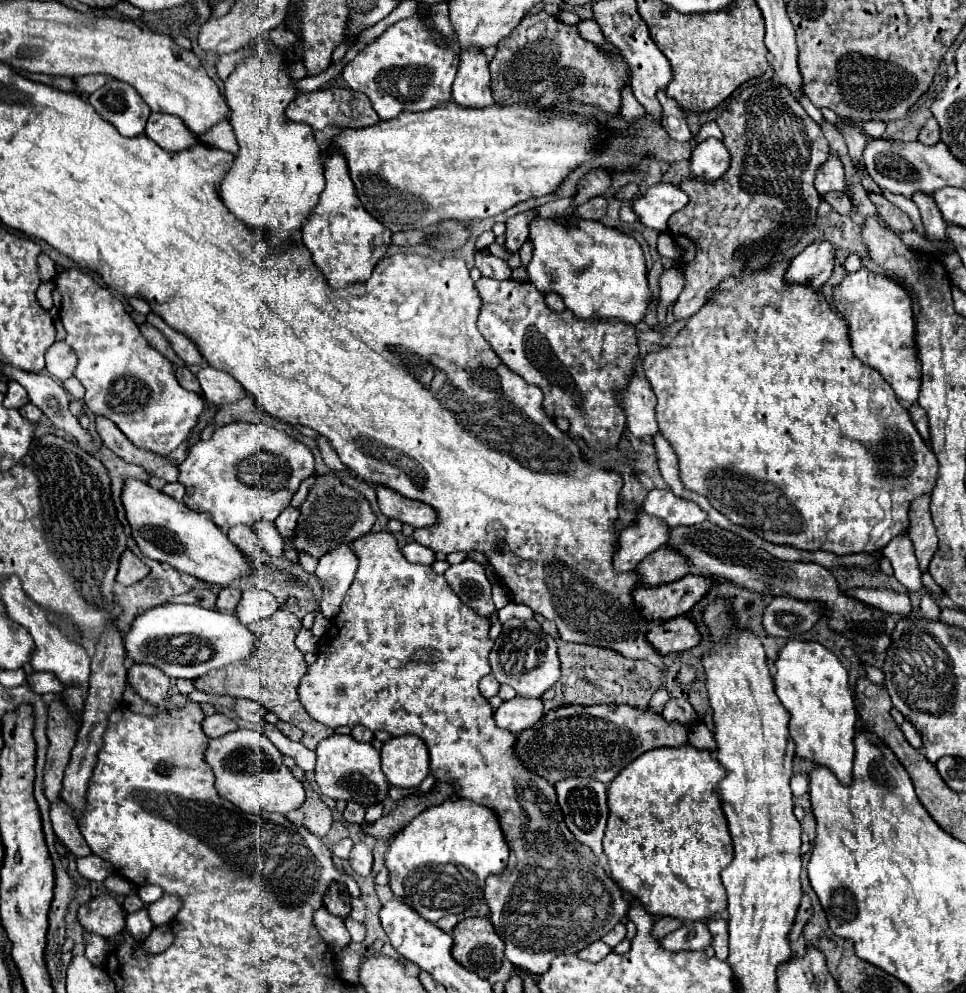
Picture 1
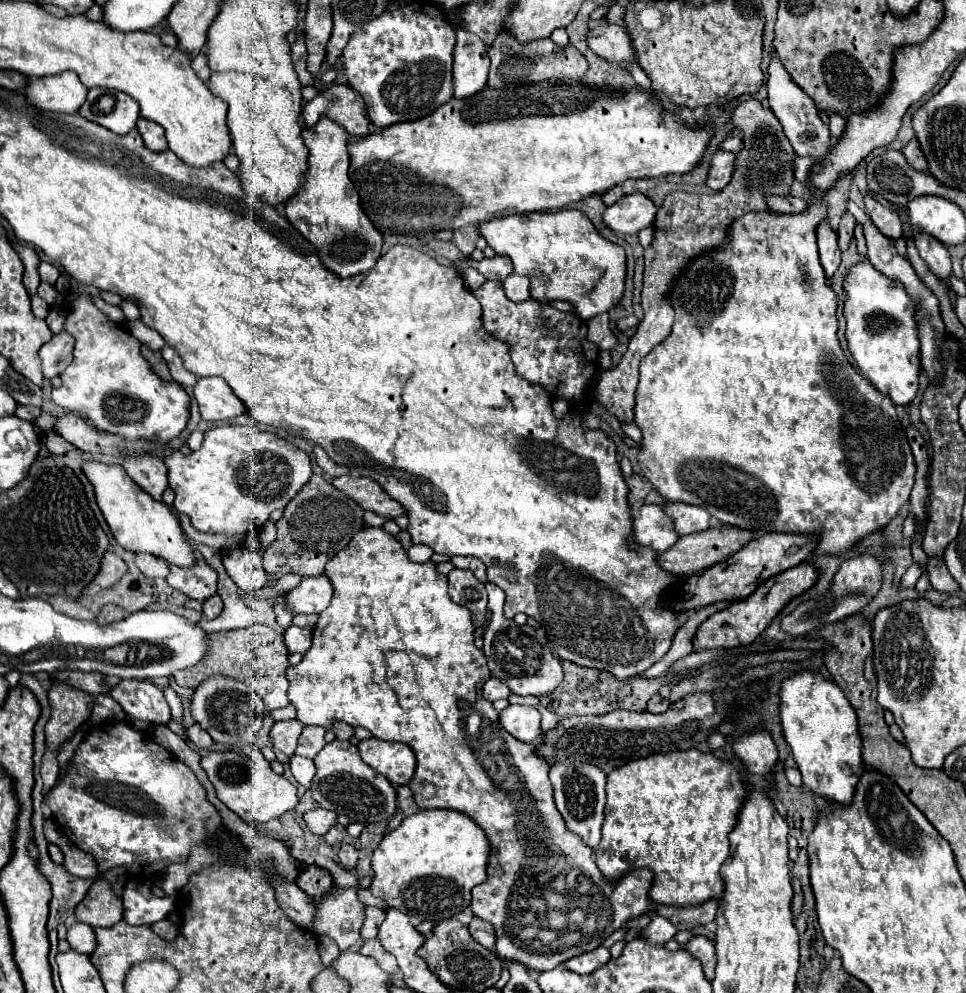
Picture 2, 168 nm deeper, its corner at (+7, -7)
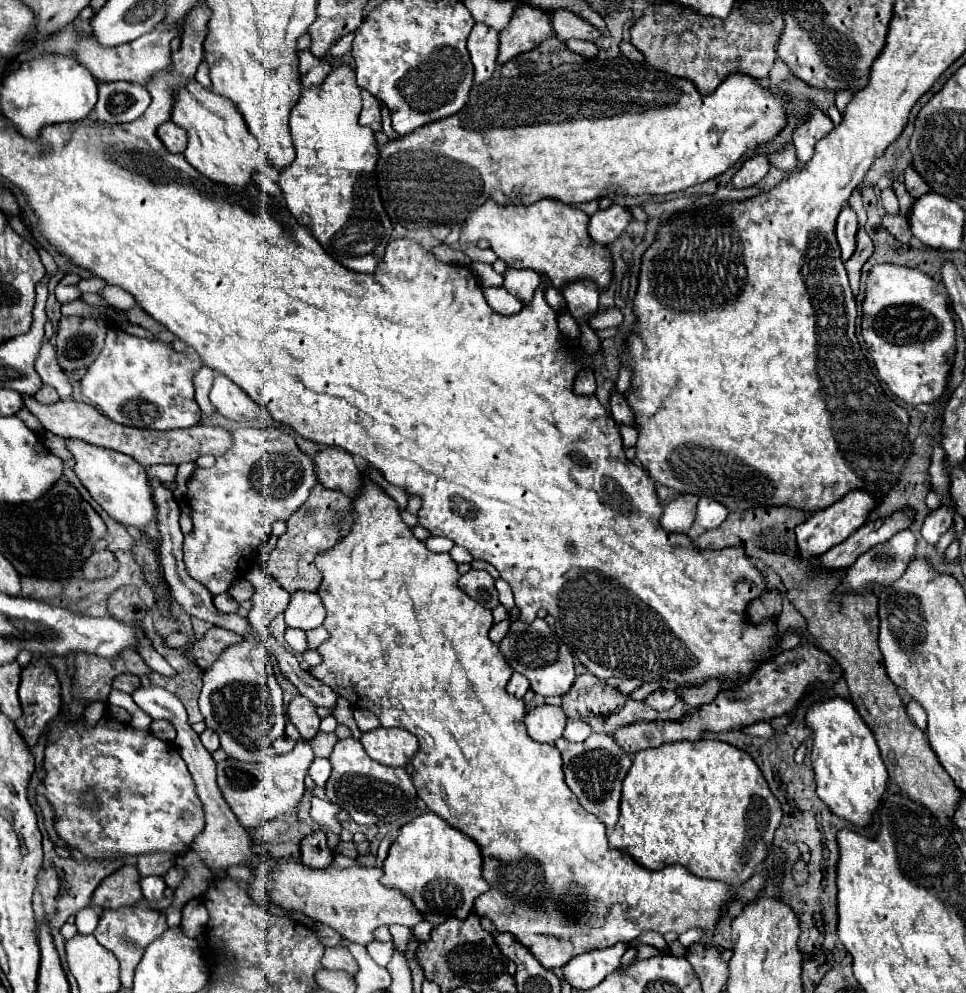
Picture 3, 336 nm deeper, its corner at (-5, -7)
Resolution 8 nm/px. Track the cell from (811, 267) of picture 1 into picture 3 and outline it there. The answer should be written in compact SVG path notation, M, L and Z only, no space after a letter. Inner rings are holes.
M845 207L837 217L835 229L843 261L847 261L855 253L855 233L857 233L857 215L849 207Z

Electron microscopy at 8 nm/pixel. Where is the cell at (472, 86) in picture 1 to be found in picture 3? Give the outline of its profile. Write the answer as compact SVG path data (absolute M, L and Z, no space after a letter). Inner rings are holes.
M475 23L469 39L467 49L471 53L471 61L475 67L475 85L485 83L493 77L497 69L497 55L499 55L499 33L493 27Z

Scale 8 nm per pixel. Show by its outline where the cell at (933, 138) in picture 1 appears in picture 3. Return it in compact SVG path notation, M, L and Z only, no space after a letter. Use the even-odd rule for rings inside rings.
M909 165L907 169L905 169L905 187L907 187L907 191L911 193L911 197L921 197L923 193L927 193L931 187L929 187L929 183L925 183L923 181L923 177L921 175L917 175L917 171Z

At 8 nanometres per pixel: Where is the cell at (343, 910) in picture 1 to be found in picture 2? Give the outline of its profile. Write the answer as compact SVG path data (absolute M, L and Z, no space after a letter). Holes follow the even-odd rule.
M301 865L301 873L297 875L295 883L309 897L321 897L323 893L331 891L331 887L333 887L331 873L319 865Z

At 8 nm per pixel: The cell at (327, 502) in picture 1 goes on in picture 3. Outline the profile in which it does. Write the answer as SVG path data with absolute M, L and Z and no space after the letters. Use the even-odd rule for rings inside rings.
M317 483L317 487L313 487L313 495L309 495L309 503L305 503L301 511L295 511L287 519L287 531L279 537L277 547L271 551L269 559L256 565L273 575L289 593L299 589L317 591L323 579L321 571L315 565L319 551L333 549L345 535L349 535L355 517L357 513L353 511L353 499L341 495L341 491L329 491L327 487L321 487L321 483Z

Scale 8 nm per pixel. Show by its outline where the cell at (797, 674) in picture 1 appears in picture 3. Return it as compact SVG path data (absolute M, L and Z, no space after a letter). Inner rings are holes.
M829 697L813 703L805 713L805 723L813 733L811 763L817 795L835 815L855 825L867 825L887 785L887 769L873 731L861 719L855 705L843 697Z

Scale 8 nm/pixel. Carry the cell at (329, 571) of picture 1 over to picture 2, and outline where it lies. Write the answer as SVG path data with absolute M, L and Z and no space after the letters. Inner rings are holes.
M325 575L305 577L297 587L283 595L283 603L291 615L321 613L333 597L333 587Z

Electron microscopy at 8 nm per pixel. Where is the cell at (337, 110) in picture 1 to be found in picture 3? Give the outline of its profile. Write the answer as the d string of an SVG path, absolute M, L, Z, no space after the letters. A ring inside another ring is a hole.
M361 89L363 97L363 109L359 115L359 125L371 127L373 131L381 131L381 113L379 113L379 101L365 89Z

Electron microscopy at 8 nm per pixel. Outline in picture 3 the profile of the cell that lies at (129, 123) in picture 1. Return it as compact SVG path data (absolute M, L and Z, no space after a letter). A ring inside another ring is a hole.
M101 83L95 113L103 123L131 123L137 121L149 105L149 91L137 83Z

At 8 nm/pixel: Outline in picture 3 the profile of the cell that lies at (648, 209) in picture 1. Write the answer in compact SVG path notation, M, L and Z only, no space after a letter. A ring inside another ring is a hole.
M611 205L605 211L597 211L589 221L589 233L593 235L593 241L611 245L633 221L631 209L623 205Z

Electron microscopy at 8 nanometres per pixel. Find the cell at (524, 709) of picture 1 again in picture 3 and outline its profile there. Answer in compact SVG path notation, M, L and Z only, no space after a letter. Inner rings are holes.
M535 705L525 713L527 735L537 743L553 743L563 735L567 717L561 707L555 705Z

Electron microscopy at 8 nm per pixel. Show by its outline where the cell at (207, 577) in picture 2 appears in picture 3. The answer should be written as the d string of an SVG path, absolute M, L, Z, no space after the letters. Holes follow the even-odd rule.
M239 427L231 431L233 445L217 457L213 467L195 469L187 481L187 503L193 507L193 531L185 535L183 553L187 575L197 583L205 585L211 595L229 591L237 577L243 577L249 567L249 555L271 535L271 527L279 519L289 519L309 497L313 485L317 485L315 461L305 455L295 439L277 429L259 427Z

